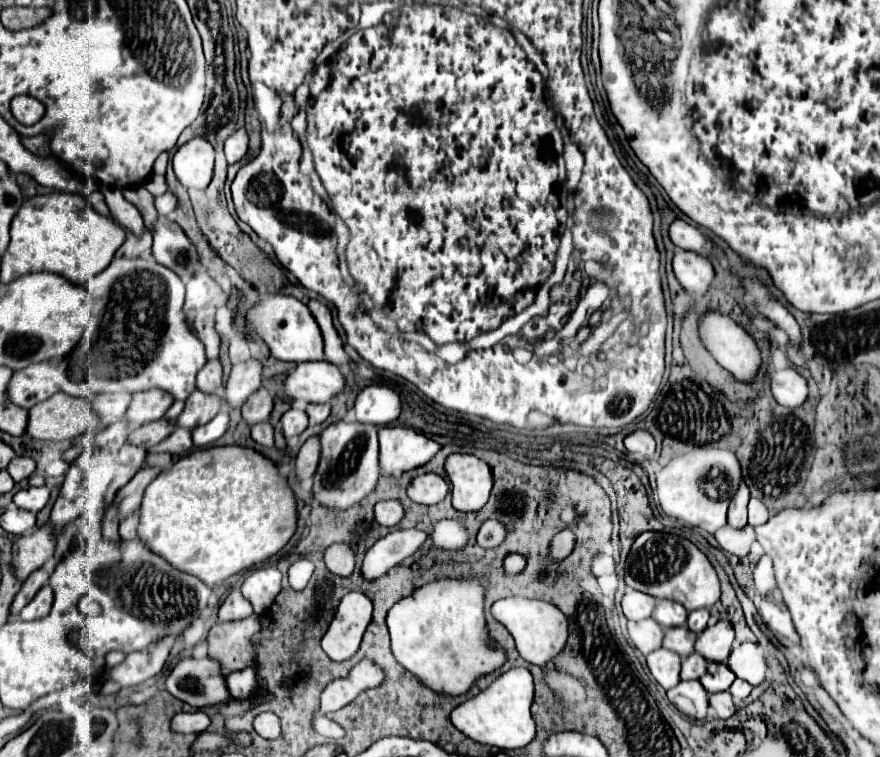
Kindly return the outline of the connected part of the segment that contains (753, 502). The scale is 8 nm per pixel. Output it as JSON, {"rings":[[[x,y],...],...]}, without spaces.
{"rings":[[[752,497],[748,503],[748,525],[762,525],[768,521],[768,517],[770,517],[768,509],[758,499]]]}

